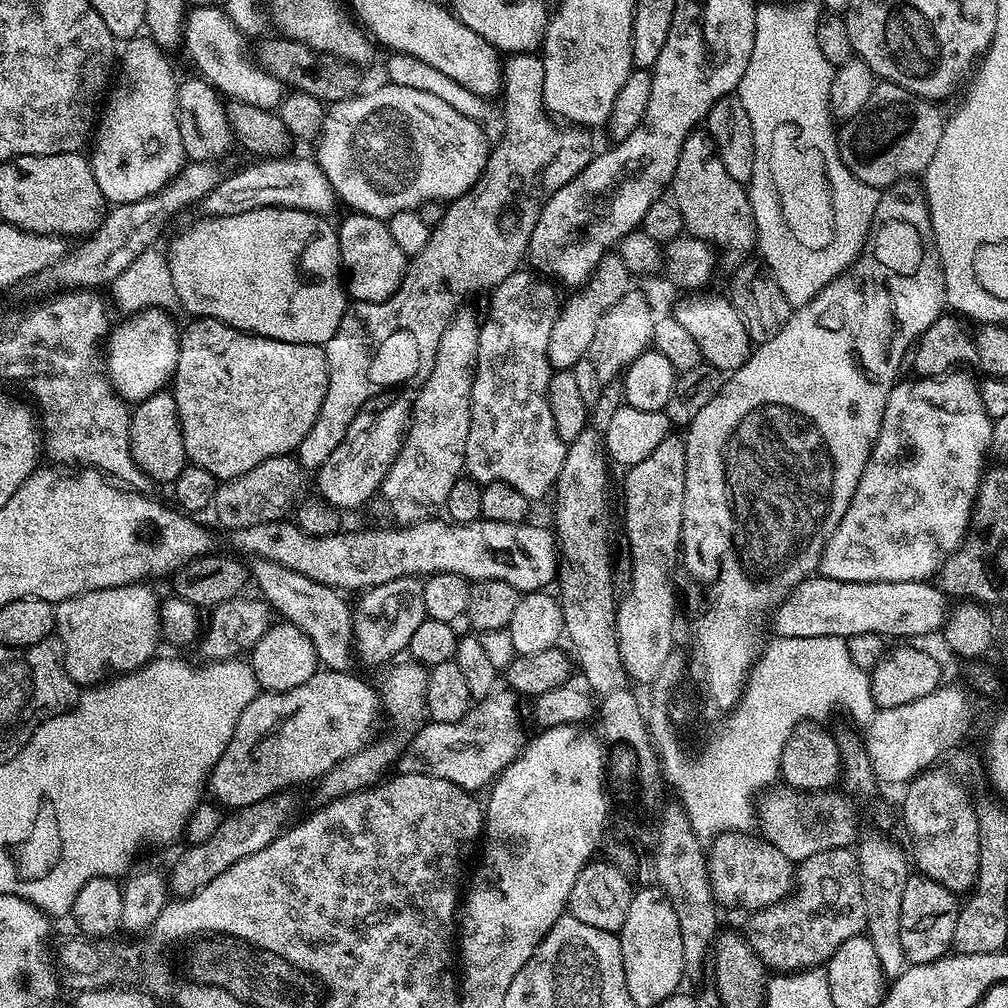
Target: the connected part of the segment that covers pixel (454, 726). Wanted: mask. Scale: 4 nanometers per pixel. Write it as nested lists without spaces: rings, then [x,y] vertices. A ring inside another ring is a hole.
[[[511,690],[491,692],[487,698],[473,703],[458,722],[428,722],[425,728],[416,732],[416,737],[399,753],[398,768],[401,773],[426,774],[434,778],[446,778],[446,782],[454,782],[454,786],[462,786],[467,792],[479,793],[479,788],[487,789],[503,772],[509,762],[520,755],[526,738],[520,734],[520,726],[516,718],[517,693]]]

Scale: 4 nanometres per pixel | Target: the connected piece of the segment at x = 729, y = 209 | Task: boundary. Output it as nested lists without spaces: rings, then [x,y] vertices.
[[[707,131],[691,132],[686,142],[682,142],[682,154],[678,154],[678,170],[670,185],[670,196],[682,214],[685,229],[696,238],[711,241],[716,246],[729,244],[732,248],[751,249],[755,245],[756,223],[747,187],[734,182],[734,178],[726,174],[726,166],[722,166]]]

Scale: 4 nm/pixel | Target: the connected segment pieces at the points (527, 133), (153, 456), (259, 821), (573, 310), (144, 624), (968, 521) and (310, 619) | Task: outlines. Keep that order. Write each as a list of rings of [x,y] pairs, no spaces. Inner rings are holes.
[[[517,52],[509,55],[503,61],[503,66],[502,114],[506,116],[504,144],[489,151],[486,166],[469,192],[445,207],[444,217],[431,229],[426,246],[422,246],[417,256],[411,257],[410,267],[404,273],[399,290],[380,304],[348,307],[334,338],[323,345],[328,363],[328,389],[322,402],[322,410],[318,410],[314,426],[310,426],[310,434],[306,434],[306,438],[302,438],[300,443],[298,459],[301,469],[318,470],[324,465],[326,458],[330,458],[330,454],[338,450],[340,443],[348,439],[353,427],[351,424],[355,422],[360,407],[371,396],[376,396],[387,388],[396,388],[432,367],[445,330],[461,311],[460,303],[475,292],[487,293],[497,288],[509,274],[521,267],[528,251],[530,234],[534,234],[534,226],[542,214],[545,202],[591,162],[594,155],[593,133],[588,130],[559,132],[555,128],[557,125],[546,115],[542,94],[543,59],[531,52]]]
[[[161,390],[150,398],[139,401],[131,409],[130,444],[132,459],[135,460],[141,473],[152,480],[161,480],[165,486],[171,485],[182,474],[186,467],[182,426],[178,418],[178,406],[171,391]]]
[[[291,791],[275,792],[273,796],[262,798],[262,802],[229,811],[218,826],[218,831],[207,842],[185,847],[172,872],[170,868],[171,891],[180,898],[191,896],[202,886],[214,882],[222,870],[230,870],[234,862],[242,862],[242,858],[250,858],[250,854],[266,850],[266,846],[270,846],[270,842],[274,842],[274,838],[283,834],[297,819],[296,800],[292,795]]]
[[[619,254],[606,255],[602,262],[598,262],[592,279],[577,291],[580,292],[577,296],[569,298],[568,304],[566,300],[560,315],[556,317],[554,330],[550,330],[548,357],[553,369],[570,370],[591,353],[594,334],[598,334],[598,328],[602,326],[611,308],[622,302],[622,298],[633,287],[632,283],[634,283],[632,272]]]
[[[147,583],[114,586],[102,590],[90,590],[74,598],[66,598],[55,605],[55,635],[64,647],[64,665],[77,686],[96,686],[113,668],[116,674],[129,674],[143,668],[157,655],[156,647],[162,641],[162,600],[148,589]]]
[[[964,370],[949,372],[952,380],[941,376],[944,384],[934,384],[930,378],[901,379],[893,384],[882,414],[876,445],[872,447],[866,470],[862,470],[862,478],[858,478],[854,498],[850,498],[850,506],[842,522],[838,522],[838,530],[834,530],[830,542],[826,542],[819,575],[842,582],[927,581],[939,573],[948,557],[953,556],[964,543],[974,520],[980,477],[986,471],[984,455],[992,448],[994,420],[983,405],[977,381],[972,381],[961,371]],[[924,392],[948,392],[948,412],[944,412],[944,408],[936,408]]]
[[[261,556],[250,560],[250,576],[260,587],[259,595],[267,600],[269,607],[280,612],[287,623],[298,626],[314,642],[316,659],[327,671],[346,672],[353,667],[354,633],[352,631],[353,609],[343,600],[341,593],[326,584],[319,584],[286,566]]]

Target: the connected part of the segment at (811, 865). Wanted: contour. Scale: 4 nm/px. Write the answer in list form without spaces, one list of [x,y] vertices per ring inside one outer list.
[[[852,848],[822,850],[822,854],[810,854],[810,858],[799,861],[797,888],[793,898],[757,911],[752,922],[750,943],[769,969],[789,973],[799,969],[823,965],[846,942],[846,938],[861,935],[868,927],[868,910],[864,893],[864,878],[860,873],[860,861]]]

